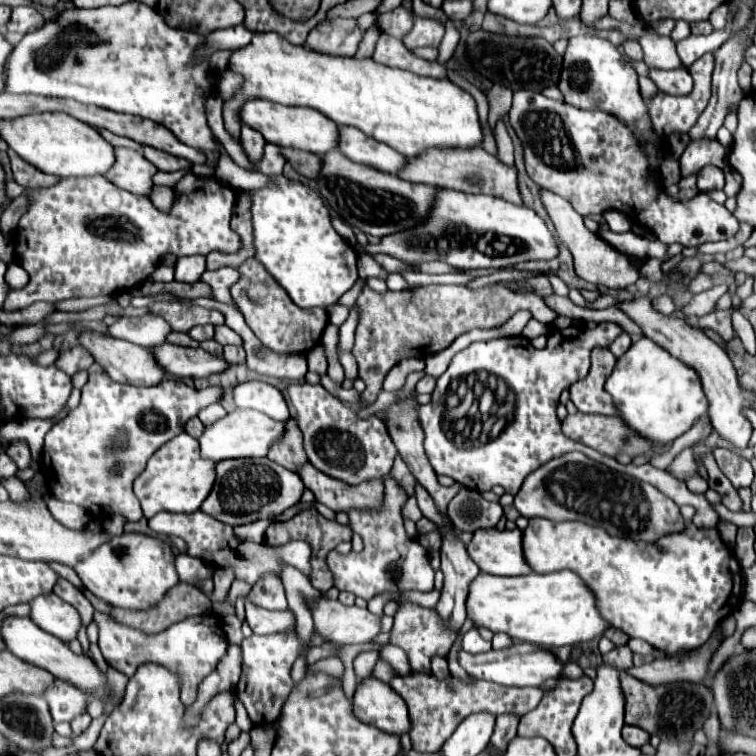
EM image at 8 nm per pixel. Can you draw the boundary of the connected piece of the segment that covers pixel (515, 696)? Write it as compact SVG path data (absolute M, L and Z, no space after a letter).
M410 671L404 677L394 677L390 681L390 687L406 701L410 721L412 721L412 747L418 753L436 753L442 743L450 737L450 733L458 727L458 723L472 715L472 713L490 713L494 717L512 713L512 715L526 715L528 711L536 709L536 705L542 699L542 691L524 691L520 687L504 687L490 681L462 681L458 677L448 675L446 679L436 679L434 675L414 673Z

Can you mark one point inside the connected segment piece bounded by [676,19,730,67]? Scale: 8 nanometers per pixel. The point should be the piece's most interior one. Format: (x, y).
(691, 49)

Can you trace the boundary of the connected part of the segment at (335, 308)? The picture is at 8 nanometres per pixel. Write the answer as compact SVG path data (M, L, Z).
M334 303L334 305L328 307L328 313L330 313L330 323L340 327L346 321L346 317L348 317L348 307L340 305L340 303Z

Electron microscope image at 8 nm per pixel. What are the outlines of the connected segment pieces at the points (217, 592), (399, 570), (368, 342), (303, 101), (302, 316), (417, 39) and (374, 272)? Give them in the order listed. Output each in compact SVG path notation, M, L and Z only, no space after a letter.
M218 569L214 573L214 591L210 595L212 601L224 601L226 593L230 591L230 585L234 581L234 573L232 569Z
M384 479L384 499L380 509L350 509L348 527L358 533L364 541L362 553L338 555L338 559L328 559L330 571L334 571L334 585L340 591L350 591L356 597L372 599L380 593L400 593L400 591L432 591L434 589L434 569L428 561L428 551L414 539L408 537L402 523L402 505L408 501L408 493L394 479Z
M498 283L488 285L484 289L478 289L478 291L472 291L472 289L462 287L462 285L428 285L428 287L414 287L414 289L404 289L404 291L388 291L386 295L374 293L366 285L356 303L360 305L362 313L360 313L360 321L356 327L352 355L358 361L358 377L366 383L366 391L362 393L364 403L374 403L378 391L382 389L384 377L388 375L388 371L396 363L400 363L402 359L408 359L408 357L428 357L432 353L438 353L438 351L446 349L458 335L462 335L474 327L498 327L498 325L506 323L520 309L530 311L532 317L544 325L550 325L556 319L556 311L552 311L544 303L542 297L532 295L532 293L520 295L520 293L514 293Z
M274 31L258 33L246 47L236 49L230 57L228 67L236 73L242 73L246 79L236 99L224 103L224 125L234 137L240 135L240 125L242 125L236 117L236 109L240 109L242 101L250 97L262 97L282 105L314 107L334 123L356 127L368 137L374 137L390 145L392 149L396 149L406 157L422 155L426 149L432 149L432 147L434 149L474 149L482 145L482 127L480 127L476 101L468 91L464 91L450 79L420 77L404 69L390 69L386 65L378 65L370 59L324 57L320 53L310 53L310 49L306 47L290 45L284 37L280 37Z
M246 259L236 269L240 273L240 279L230 287L232 299L236 301L246 323L264 343L264 347L268 347L274 353L290 355L306 353L318 345L328 323L326 309L300 309L298 305L294 305L288 293L274 279L270 279L270 273L266 273L256 259Z
M414 15L414 27L410 29L410 33L402 39L402 43L408 49L416 49L416 47L438 47L442 37L444 37L444 25L436 19L426 19L426 17L418 17Z
M360 255L360 259L358 259L358 273L360 273L360 277L362 279L368 279L368 277L380 277L380 279L388 279L388 271L378 263L378 261L374 261L374 257L370 257L370 255Z

